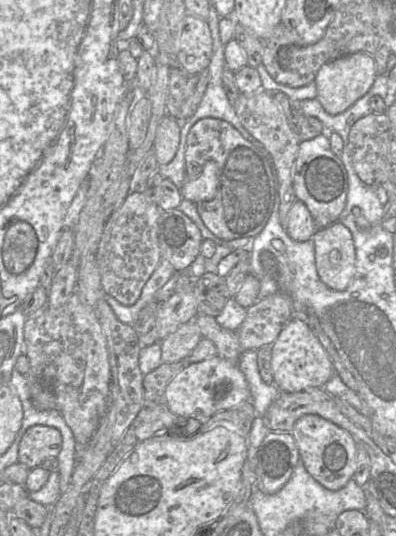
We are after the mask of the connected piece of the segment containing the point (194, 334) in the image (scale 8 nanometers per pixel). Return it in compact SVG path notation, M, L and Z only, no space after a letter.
M194 320L182 324L161 341L162 363L184 361L196 348L201 338L200 328Z

